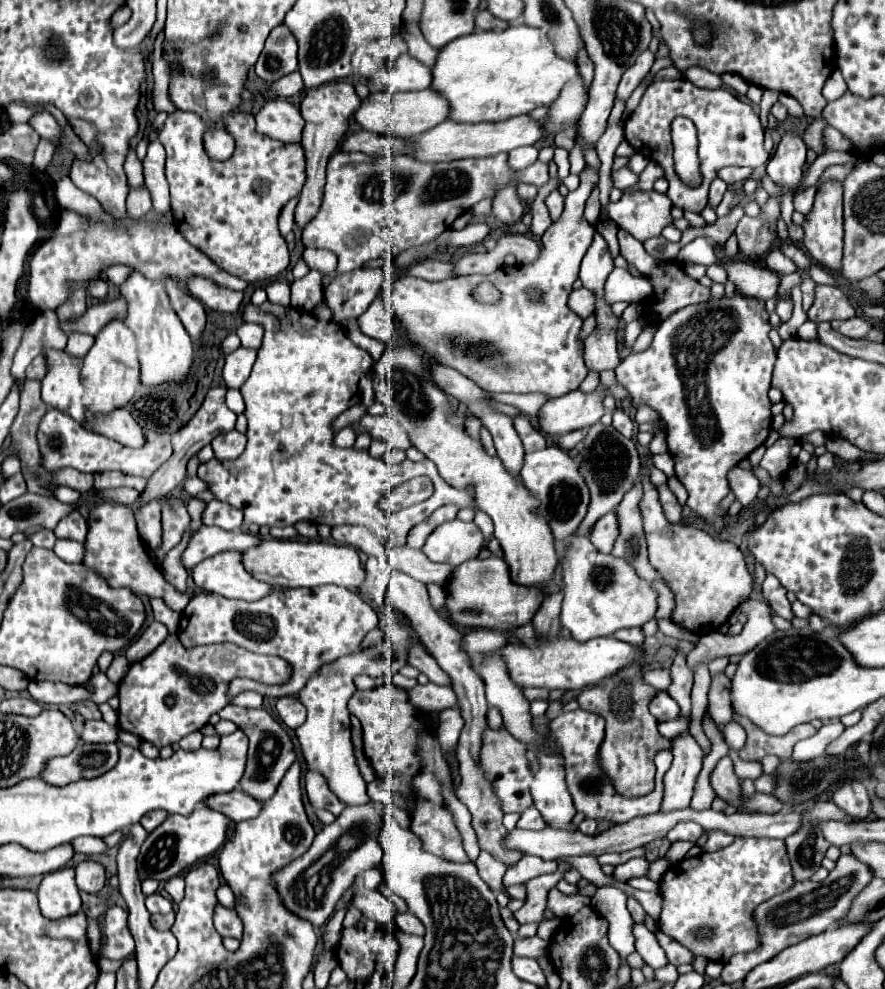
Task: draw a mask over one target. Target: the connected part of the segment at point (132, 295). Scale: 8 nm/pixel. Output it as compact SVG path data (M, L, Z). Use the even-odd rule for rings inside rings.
M134 272L122 286L122 296L128 304L126 324L138 336L138 358L142 368L142 384L156 386L162 382L182 382L192 366L192 338L180 322L178 314L170 306L168 294L162 280L146 280L140 272ZM162 306L162 308L160 308ZM162 310L162 312L154 312Z

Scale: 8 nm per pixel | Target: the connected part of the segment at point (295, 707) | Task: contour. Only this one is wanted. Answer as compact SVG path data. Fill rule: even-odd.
M296 696L280 698L276 702L276 710L278 710L278 716L282 718L282 722L292 730L296 730L306 720L306 708L298 702Z

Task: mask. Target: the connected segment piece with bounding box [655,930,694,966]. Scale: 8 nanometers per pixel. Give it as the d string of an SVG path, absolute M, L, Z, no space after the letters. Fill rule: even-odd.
M660 930L655 935L660 946L664 949L669 963L675 966L692 963L694 955L687 948L684 948L680 943Z

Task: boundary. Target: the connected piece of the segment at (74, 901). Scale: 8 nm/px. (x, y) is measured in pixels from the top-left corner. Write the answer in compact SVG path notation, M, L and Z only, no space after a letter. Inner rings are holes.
M60 868L44 876L38 888L40 910L46 918L62 918L80 910L80 892L74 882L74 868Z

